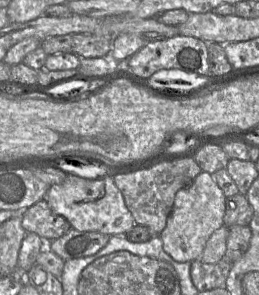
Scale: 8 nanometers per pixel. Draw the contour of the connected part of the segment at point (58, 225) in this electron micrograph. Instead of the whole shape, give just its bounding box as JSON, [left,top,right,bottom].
[21,199,72,241]

